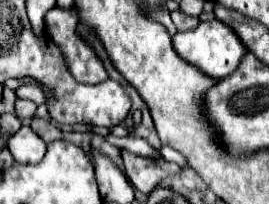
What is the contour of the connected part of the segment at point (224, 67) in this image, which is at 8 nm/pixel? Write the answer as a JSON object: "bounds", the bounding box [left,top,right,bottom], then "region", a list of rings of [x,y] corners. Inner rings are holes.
{"bounds":[172,19,246,81],"region":[[[214,19],[214,21],[200,21],[198,27],[190,29],[190,31],[182,31],[182,33],[178,31],[172,37],[172,47],[180,55],[180,59],[184,59],[186,63],[190,63],[192,67],[200,69],[204,75],[208,75],[208,77],[212,77],[216,81],[226,77],[226,75],[230,75],[238,67],[242,55],[246,53],[244,45],[236,37],[236,33],[228,25],[220,23],[218,19]]]}

